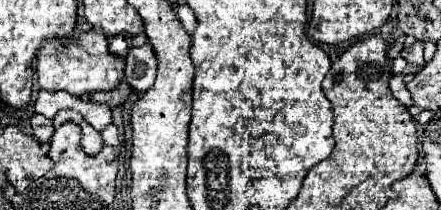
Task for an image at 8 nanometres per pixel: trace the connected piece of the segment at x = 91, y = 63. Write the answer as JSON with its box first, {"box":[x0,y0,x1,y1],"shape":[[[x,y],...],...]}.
{"box":[37,30,125,96],"shape":[[[97,30],[81,32],[77,38],[65,40],[49,40],[41,46],[37,54],[37,74],[39,88],[43,90],[65,90],[73,96],[97,92],[97,90],[113,90],[125,76],[125,60],[109,52],[107,36]]]}

